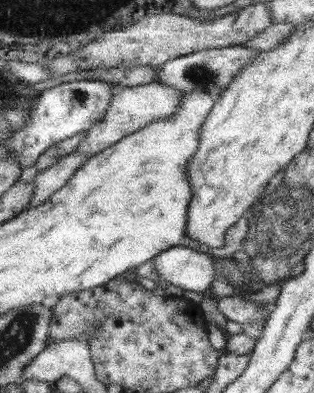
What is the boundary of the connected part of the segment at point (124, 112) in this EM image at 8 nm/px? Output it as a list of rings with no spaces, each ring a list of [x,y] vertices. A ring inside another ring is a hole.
[[[159,81],[141,86],[119,88],[114,94],[114,98],[112,98],[112,106],[110,106],[108,114],[104,117],[104,121],[98,123],[88,132],[87,137],[84,138],[76,150],[92,157],[102,153],[109,147],[119,144],[132,133],[136,133],[162,118],[176,116],[182,108],[184,96],[186,96],[186,92]]]

